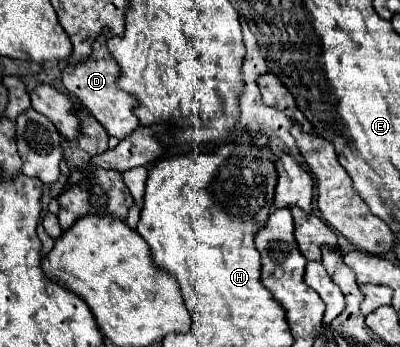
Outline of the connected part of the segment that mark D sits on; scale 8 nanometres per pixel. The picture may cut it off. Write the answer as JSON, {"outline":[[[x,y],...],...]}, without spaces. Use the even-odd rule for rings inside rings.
{"outline":[[[105,31],[95,39],[89,59],[81,65],[67,65],[63,69],[61,79],[67,91],[73,93],[91,111],[91,115],[105,127],[109,135],[117,139],[125,139],[139,127],[139,119],[133,113],[133,109],[137,107],[137,99],[117,85],[117,77],[119,77],[117,73],[119,73],[119,65],[107,51],[107,31]]]}

